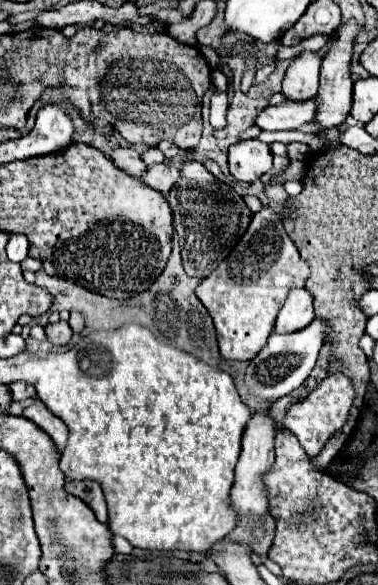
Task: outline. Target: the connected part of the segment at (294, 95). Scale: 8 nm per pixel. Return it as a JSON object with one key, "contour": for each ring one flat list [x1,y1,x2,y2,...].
{"contour":[[313,50,299,52,283,78,283,94,289,100,307,100,317,96,319,86,319,68,321,68,321,56]]}

